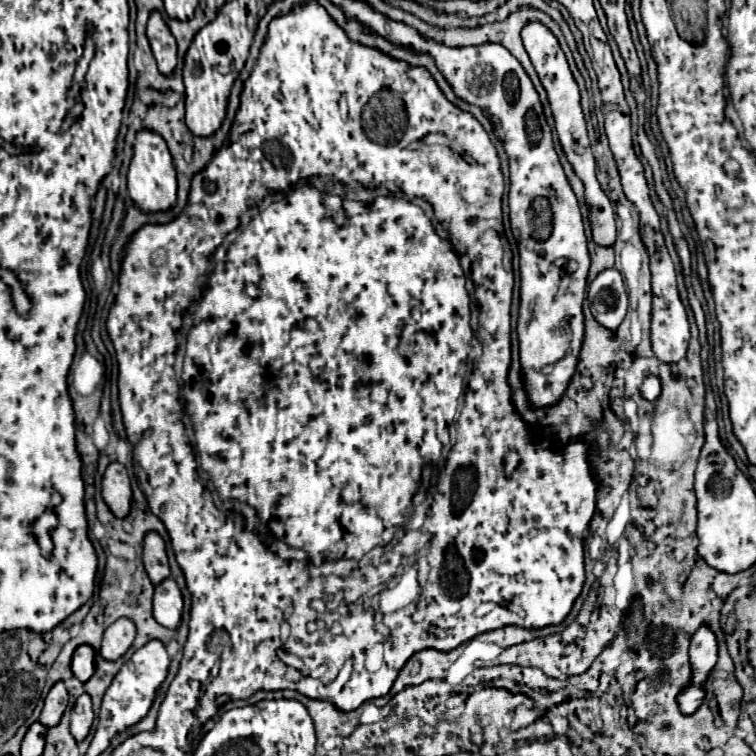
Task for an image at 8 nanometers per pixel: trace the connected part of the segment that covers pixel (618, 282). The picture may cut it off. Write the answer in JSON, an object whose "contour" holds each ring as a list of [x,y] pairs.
{"contour":[[[606,269],[598,273],[588,287],[588,301],[594,319],[614,331],[622,323],[628,309],[628,295],[620,271]]]}

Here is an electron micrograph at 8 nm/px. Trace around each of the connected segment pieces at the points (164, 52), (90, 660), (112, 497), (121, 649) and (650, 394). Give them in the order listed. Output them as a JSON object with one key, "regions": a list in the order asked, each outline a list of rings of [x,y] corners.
{"regions":[[[[158,11],[150,13],[148,25],[146,25],[146,35],[150,41],[152,53],[158,61],[160,73],[170,75],[176,67],[176,41],[174,41],[170,29],[166,27],[166,23]]],[[[80,645],[74,655],[72,655],[72,673],[78,677],[82,683],[90,679],[94,673],[94,649],[90,645]]],[[[110,463],[102,477],[102,497],[116,517],[124,517],[130,511],[130,479],[122,463]]],[[[122,617],[118,621],[114,621],[106,631],[104,631],[104,639],[102,639],[102,649],[100,655],[108,661],[116,661],[120,659],[132,645],[136,635],[136,627],[130,619]]],[[[648,375],[644,379],[644,383],[640,385],[640,393],[644,399],[648,401],[654,401],[658,395],[660,395],[660,379],[656,375]]]]}

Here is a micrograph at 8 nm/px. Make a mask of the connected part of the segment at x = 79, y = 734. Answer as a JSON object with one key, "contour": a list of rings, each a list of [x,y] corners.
{"contour":[[[82,693],[76,699],[74,709],[70,711],[70,733],[74,735],[76,741],[82,741],[88,735],[88,731],[92,727],[92,721],[94,721],[94,713],[92,713],[90,695]]]}

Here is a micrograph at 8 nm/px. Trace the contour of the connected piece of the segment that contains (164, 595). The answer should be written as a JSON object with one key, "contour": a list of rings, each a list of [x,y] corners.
{"contour":[[[168,577],[166,581],[156,585],[156,589],[154,589],[154,619],[160,625],[164,625],[168,629],[176,629],[180,625],[182,605],[184,603],[182,603],[180,589],[172,577]]]}

